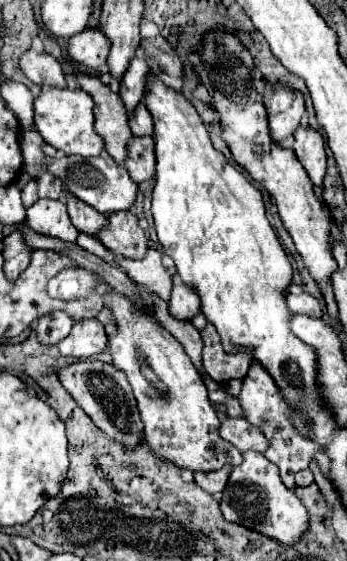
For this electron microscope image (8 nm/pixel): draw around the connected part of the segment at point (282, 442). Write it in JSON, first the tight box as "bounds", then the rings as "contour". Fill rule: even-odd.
{"bounds":[238,364,320,488],"contour":[[[252,364],[250,370],[248,370],[248,376],[244,378],[244,384],[242,384],[242,392],[238,396],[246,416],[248,416],[248,422],[258,426],[262,430],[262,434],[268,438],[270,442],[270,448],[266,450],[266,458],[272,460],[278,468],[280,468],[280,476],[282,476],[282,482],[288,486],[288,488],[296,488],[296,482],[294,482],[294,474],[308,468],[310,460],[314,458],[316,452],[320,452],[320,446],[314,444],[312,440],[300,436],[300,432],[296,432],[296,428],[290,424],[288,420],[288,414],[290,414],[290,408],[284,404],[284,398],[280,396],[280,390],[276,388],[272,376],[268,376],[268,372],[260,366],[260,364]]]}

